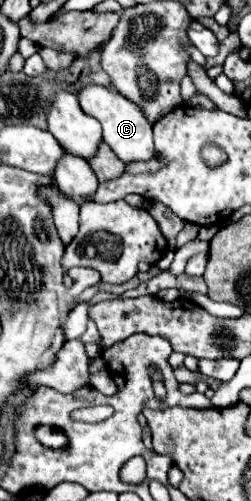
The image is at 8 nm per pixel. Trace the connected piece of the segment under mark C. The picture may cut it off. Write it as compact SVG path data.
M85 86L79 92L79 104L85 114L97 118L103 126L103 140L111 146L111 150L123 160L123 162L137 162L137 160L151 160L155 156L153 148L153 134L147 118L143 112L123 98L119 92L103 88L103 86Z

